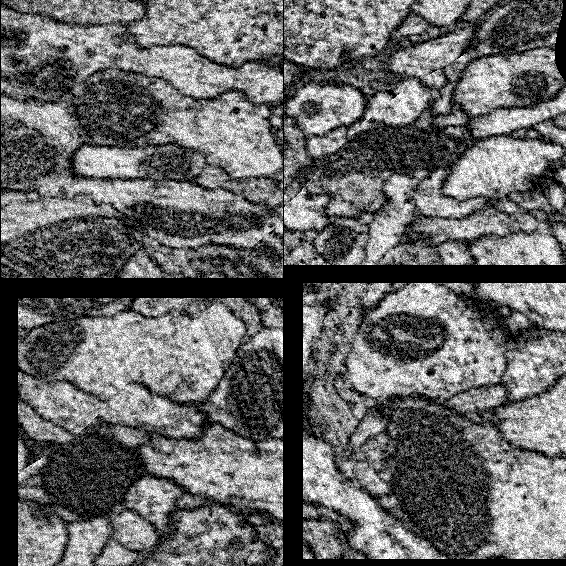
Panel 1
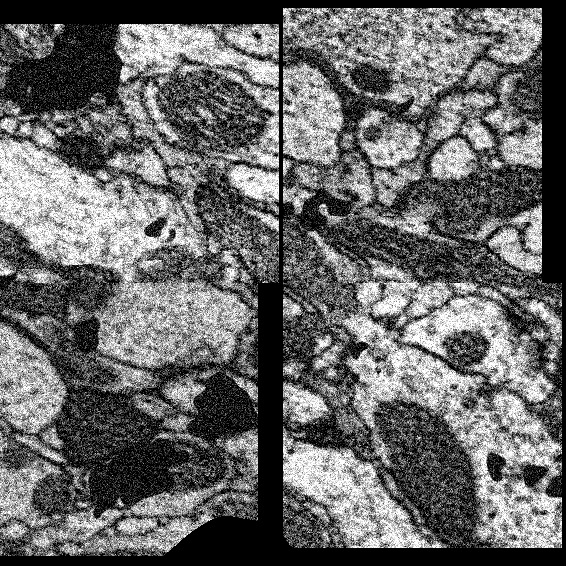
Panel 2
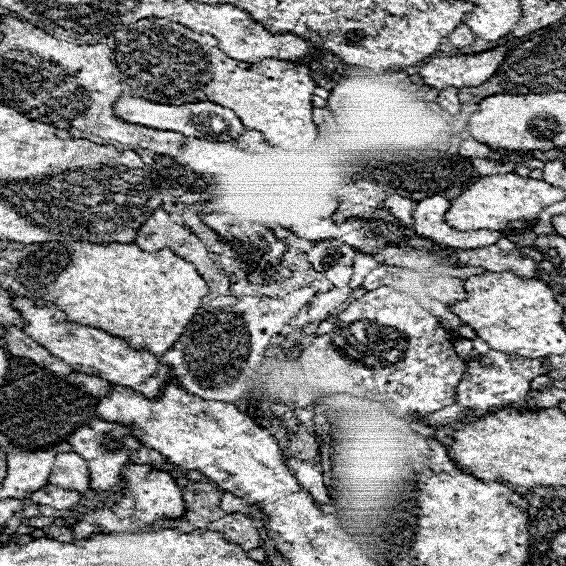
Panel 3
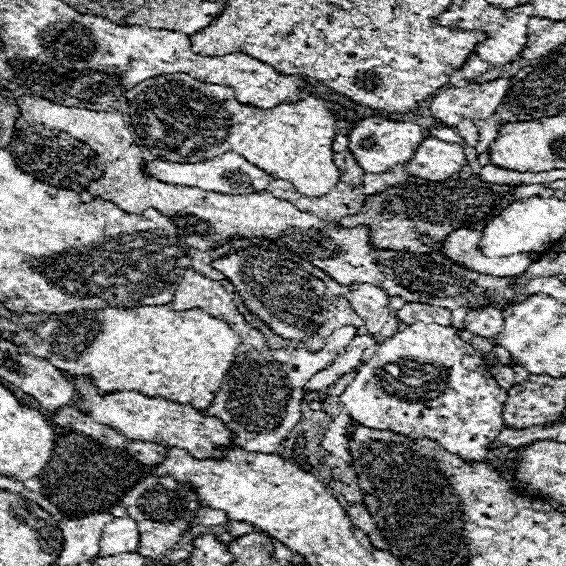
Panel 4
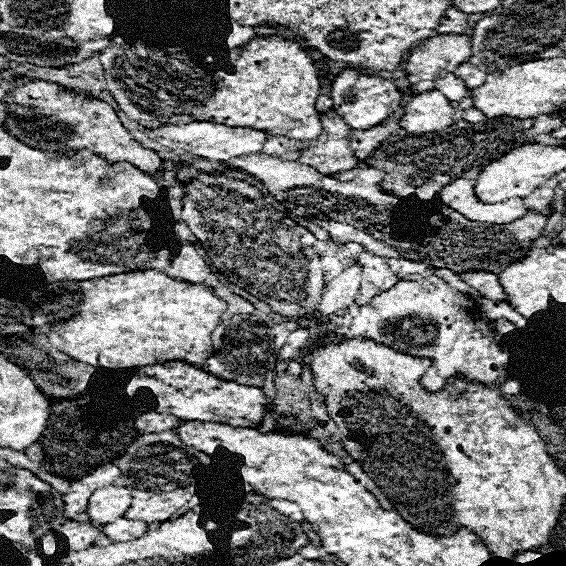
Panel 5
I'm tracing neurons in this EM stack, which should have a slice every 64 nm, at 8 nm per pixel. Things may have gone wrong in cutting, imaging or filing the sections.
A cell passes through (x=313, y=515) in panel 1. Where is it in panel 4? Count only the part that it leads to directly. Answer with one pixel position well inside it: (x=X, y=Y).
(x=284, y=554)

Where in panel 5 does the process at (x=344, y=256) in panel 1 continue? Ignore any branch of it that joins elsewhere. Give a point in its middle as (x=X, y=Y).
(x=377, y=277)

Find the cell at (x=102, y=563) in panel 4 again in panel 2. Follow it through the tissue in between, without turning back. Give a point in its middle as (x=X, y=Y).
(x=130, y=526)

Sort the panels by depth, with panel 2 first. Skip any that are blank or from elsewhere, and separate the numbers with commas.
2, 5, 4, 3, 1

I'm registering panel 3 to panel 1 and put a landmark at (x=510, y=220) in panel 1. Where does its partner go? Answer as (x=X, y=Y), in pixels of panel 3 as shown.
(x=501, y=257)

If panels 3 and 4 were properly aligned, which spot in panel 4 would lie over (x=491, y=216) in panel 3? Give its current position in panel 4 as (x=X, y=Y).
(x=517, y=242)

